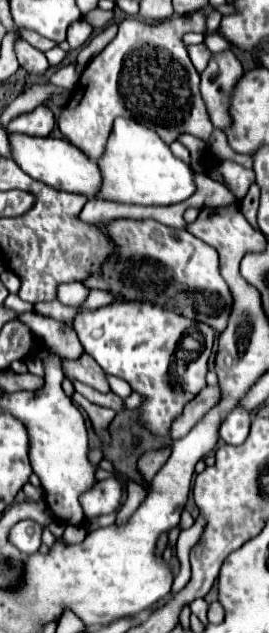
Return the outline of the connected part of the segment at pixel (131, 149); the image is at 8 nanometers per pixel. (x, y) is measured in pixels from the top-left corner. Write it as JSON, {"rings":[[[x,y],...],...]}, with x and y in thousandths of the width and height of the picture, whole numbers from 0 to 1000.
{"rings":[[[480,186],[428,190],[390,246],[375,246],[361,259],[383,278],[368,310],[390,316],[532,325],[636,325],[695,316],[725,303],[725,275],[710,262],[651,250],[636,234],[584,215],[584,209]]]}

